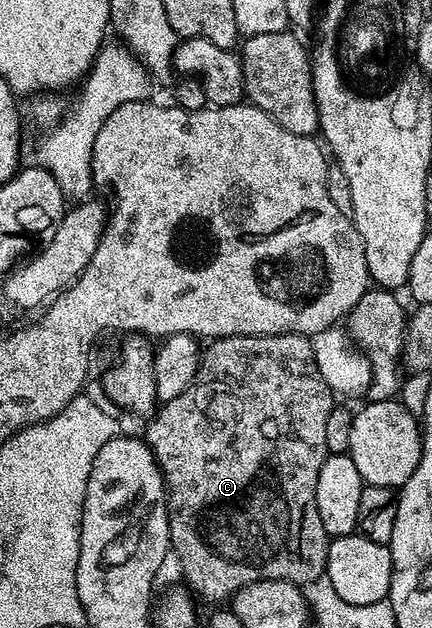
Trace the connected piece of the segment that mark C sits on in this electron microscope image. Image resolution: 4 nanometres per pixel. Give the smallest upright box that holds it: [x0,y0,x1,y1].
[146,334,334,604]

